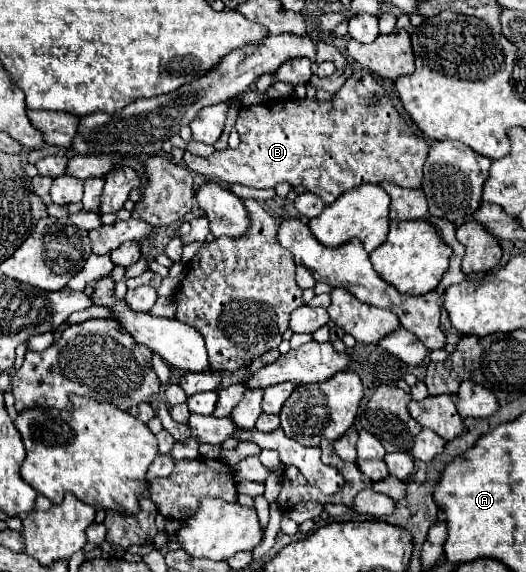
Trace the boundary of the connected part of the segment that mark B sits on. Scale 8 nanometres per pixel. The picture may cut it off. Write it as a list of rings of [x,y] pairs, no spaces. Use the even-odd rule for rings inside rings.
[[[358,67],[356,73],[342,85],[330,101],[318,99],[280,99],[266,101],[260,105],[240,109],[236,131],[240,133],[240,145],[236,149],[228,147],[224,151],[214,151],[210,157],[198,157],[184,153],[184,163],[188,169],[206,175],[216,183],[240,183],[254,189],[276,187],[282,181],[288,181],[292,187],[302,185],[310,193],[324,199],[326,205],[334,203],[344,191],[358,187],[360,183],[382,183],[390,181],[400,187],[416,189],[422,181],[422,165],[428,155],[428,141],[412,131],[408,121],[400,115],[390,89],[384,87],[372,73],[364,67]]]

